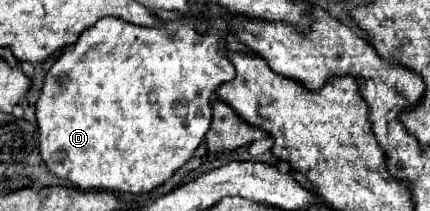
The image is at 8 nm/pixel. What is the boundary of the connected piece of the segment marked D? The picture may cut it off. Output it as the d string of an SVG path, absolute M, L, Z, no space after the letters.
M187 16L185 20L177 22L165 22L163 26L133 26L125 20L117 18L103 18L91 28L87 28L73 46L65 48L57 62L51 66L43 80L41 96L35 104L35 116L37 116L37 126L39 126L39 152L41 158L51 174L57 178L73 182L81 190L113 190L113 192L125 192L125 194L143 194L151 192L153 188L161 186L165 180L173 176L175 170L179 170L195 152L195 148L201 144L205 132L209 130L211 124L211 102L215 98L217 86L229 82L235 76L235 68L227 58L227 48L225 48L225 34L229 32L229 24L221 18L209 20L209 32L199 34L195 30L195 16Z

